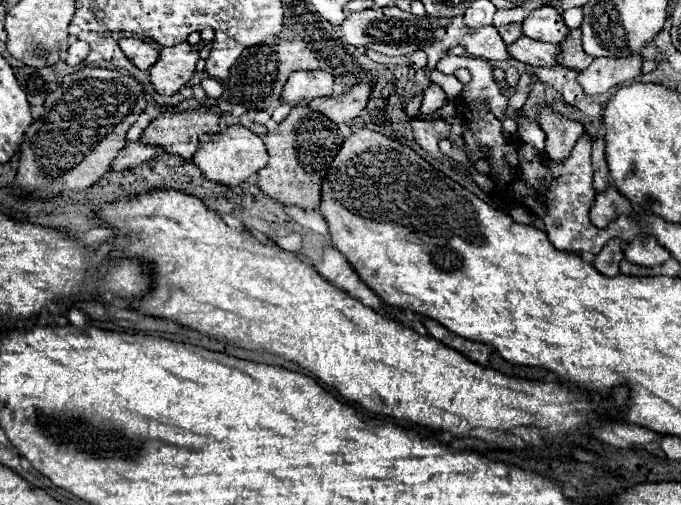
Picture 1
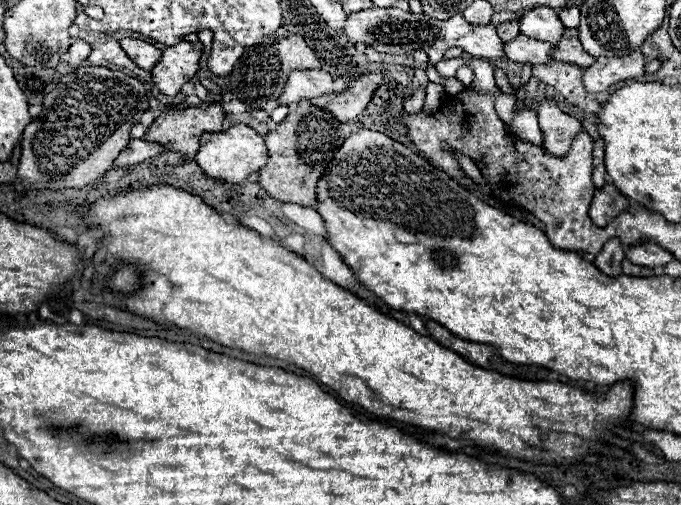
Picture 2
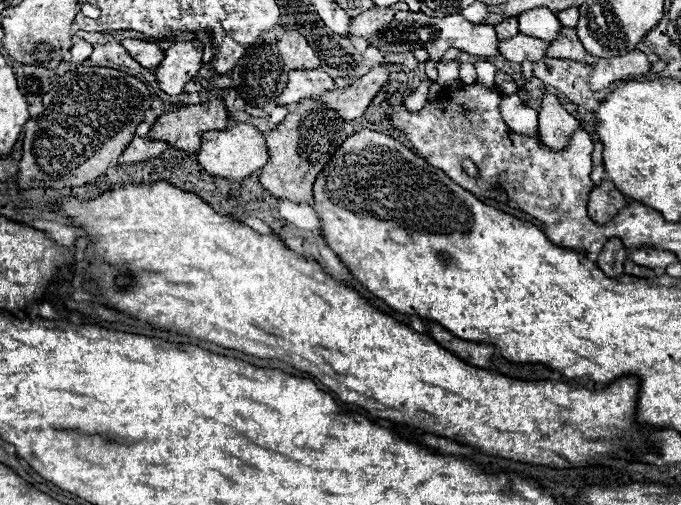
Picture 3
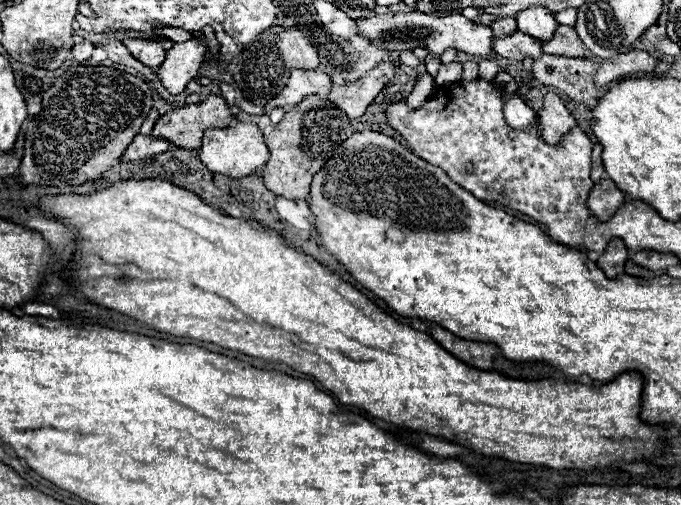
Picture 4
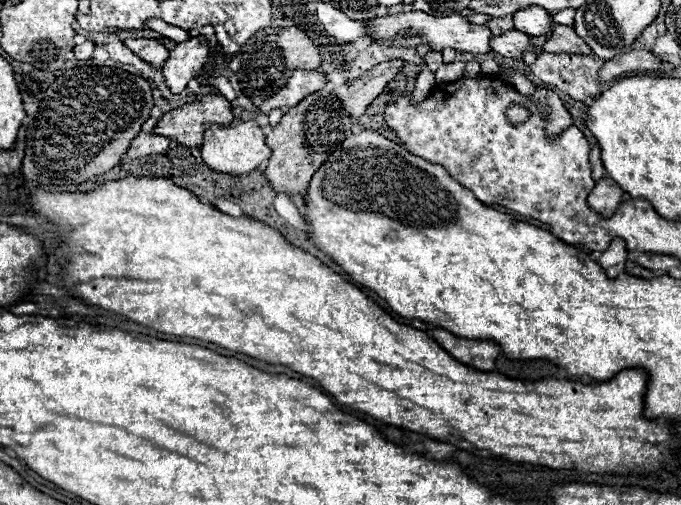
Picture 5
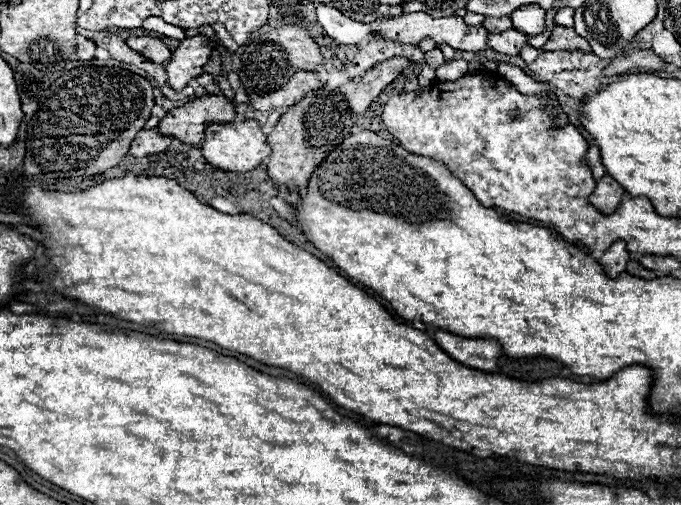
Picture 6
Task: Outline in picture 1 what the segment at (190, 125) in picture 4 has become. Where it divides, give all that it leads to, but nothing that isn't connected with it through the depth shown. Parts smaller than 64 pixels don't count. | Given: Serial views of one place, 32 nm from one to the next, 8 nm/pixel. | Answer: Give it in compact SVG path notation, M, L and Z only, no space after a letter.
M220 108L186 110L174 114L160 114L142 134L144 144L160 144L162 152L178 152L178 156L192 158L198 150L200 134L220 132Z

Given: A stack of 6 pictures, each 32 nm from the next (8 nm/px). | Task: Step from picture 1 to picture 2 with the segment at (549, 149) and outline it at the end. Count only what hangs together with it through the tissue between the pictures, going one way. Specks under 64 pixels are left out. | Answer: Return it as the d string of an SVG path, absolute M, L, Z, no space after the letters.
M546 98L538 108L538 120L542 130L544 148L554 156L564 156L574 140L574 136L582 130L582 124L572 116L564 114L556 108L556 102Z

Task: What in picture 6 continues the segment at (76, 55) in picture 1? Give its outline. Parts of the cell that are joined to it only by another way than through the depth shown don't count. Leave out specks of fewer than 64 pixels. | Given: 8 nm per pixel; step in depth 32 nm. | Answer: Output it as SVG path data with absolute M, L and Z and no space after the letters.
M86 40L76 48L76 54L80 60L92 60L96 56L96 44L92 40Z

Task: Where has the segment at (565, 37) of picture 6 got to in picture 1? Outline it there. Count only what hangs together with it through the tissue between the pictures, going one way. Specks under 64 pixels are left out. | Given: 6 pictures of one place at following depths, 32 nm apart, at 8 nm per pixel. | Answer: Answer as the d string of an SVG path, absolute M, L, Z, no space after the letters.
M570 28L568 34L566 34L566 38L558 46L560 46L560 52L556 54L556 62L564 64L568 68L584 70L594 60L592 56L588 56L582 50L582 32L578 28Z

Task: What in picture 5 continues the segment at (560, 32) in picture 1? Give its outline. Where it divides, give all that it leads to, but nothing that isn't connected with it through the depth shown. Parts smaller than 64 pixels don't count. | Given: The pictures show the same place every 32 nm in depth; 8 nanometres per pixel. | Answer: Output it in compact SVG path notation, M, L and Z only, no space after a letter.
M524 8L520 12L514 12L514 28L528 34L528 36L542 36L552 32L552 24L548 18L548 12L544 8Z

